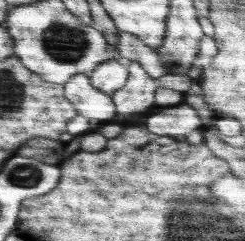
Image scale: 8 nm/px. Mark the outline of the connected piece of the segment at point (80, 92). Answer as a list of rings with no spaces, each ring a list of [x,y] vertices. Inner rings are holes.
[[[73,75],[64,85],[64,97],[77,108],[79,114],[95,120],[109,120],[116,116],[111,95],[95,88],[89,75]]]

